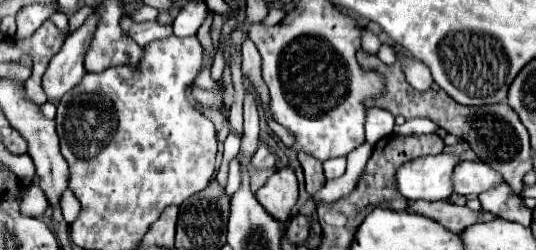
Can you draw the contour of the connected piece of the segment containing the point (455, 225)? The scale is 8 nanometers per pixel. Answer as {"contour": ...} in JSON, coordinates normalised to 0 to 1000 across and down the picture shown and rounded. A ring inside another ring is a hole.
{"contour":[[[769,804],[765,828],[761,828],[769,852],[780,852],[780,860],[791,860],[791,868],[802,868],[810,876],[813,892],[828,900],[836,924],[843,932],[862,932],[869,908],[884,900],[884,892],[899,892],[899,884],[914,884],[922,876],[918,852],[907,852],[907,844],[881,844],[873,828],[854,828],[840,804]]]}

